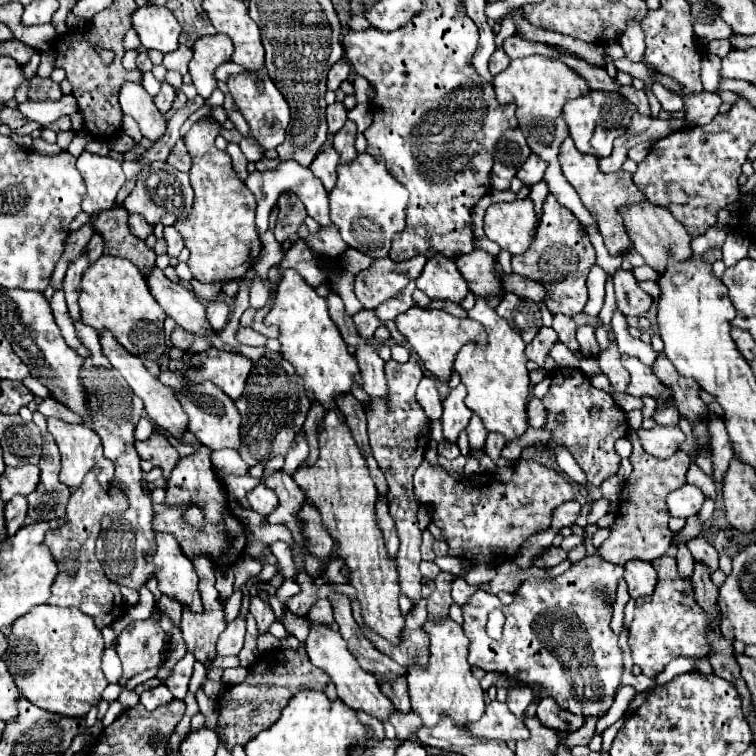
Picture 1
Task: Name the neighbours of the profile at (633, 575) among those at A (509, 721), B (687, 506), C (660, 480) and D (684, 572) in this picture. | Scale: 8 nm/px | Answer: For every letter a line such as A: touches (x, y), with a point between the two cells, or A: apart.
A: apart
B: apart
C: touches (638, 559)
D: apart

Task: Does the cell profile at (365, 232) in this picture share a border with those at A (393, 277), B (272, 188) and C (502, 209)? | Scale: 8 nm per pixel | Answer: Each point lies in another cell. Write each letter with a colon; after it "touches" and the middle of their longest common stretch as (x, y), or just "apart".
A: touches (380, 257)
B: touches (329, 210)
C: apart

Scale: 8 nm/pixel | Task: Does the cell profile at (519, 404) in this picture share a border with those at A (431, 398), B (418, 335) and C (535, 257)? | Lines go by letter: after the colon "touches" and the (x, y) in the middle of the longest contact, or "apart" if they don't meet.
A: apart
B: touches (470, 342)
C: apart

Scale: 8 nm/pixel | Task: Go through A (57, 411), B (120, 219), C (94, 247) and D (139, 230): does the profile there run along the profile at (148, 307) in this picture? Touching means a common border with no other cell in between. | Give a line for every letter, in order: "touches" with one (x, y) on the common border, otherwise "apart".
A: apart
B: touches (129, 261)
C: touches (97, 260)
D: apart

